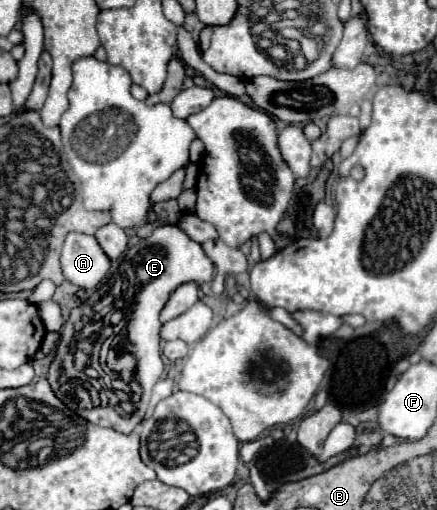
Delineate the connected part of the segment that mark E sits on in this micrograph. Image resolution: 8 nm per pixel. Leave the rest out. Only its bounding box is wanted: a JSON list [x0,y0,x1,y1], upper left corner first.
[79,223,215,433]

